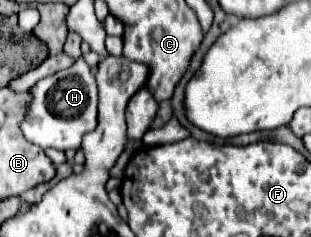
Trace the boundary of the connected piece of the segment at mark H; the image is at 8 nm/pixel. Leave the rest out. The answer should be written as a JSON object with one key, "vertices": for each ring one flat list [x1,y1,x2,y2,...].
{"vertices":[[78,58,70,68,42,78,30,88,32,102,28,116,22,122,22,132,28,142,40,148,68,150,80,148,82,136,92,132,98,124,98,84,90,66]]}

